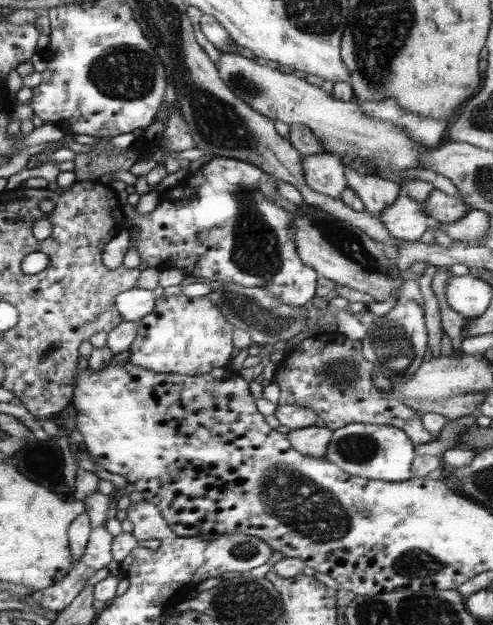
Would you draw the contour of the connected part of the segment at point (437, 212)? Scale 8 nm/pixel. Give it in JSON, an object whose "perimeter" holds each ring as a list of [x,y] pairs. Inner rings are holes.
{"perimeter":[[[434,189],[426,202],[422,202],[425,214],[440,223],[456,221],[469,210],[469,207],[460,199],[454,199],[438,189]]]}

